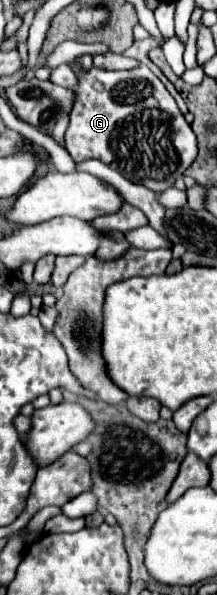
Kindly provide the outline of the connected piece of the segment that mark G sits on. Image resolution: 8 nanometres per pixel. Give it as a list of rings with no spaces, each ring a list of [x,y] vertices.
[[[140,65],[134,71],[102,71],[96,67],[90,67],[88,71],[74,67],[74,71],[80,85],[74,109],[70,111],[70,125],[66,129],[66,150],[73,160],[78,163],[91,158],[99,159],[110,167],[116,167],[126,179],[140,179],[144,187],[156,193],[172,187],[196,159],[198,143],[164,83],[146,65]]]

